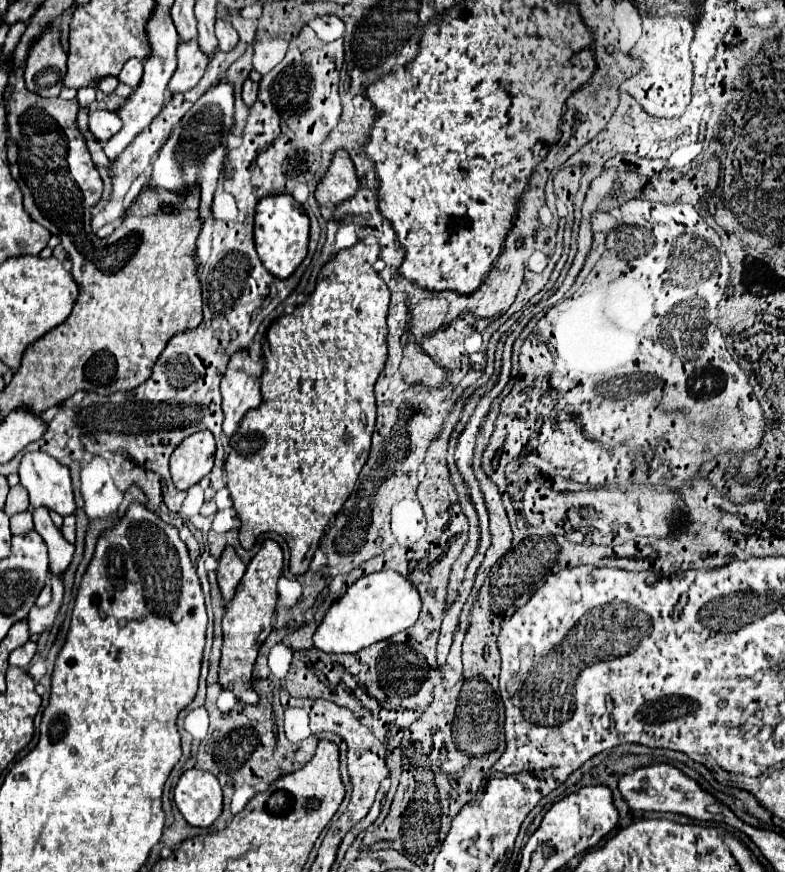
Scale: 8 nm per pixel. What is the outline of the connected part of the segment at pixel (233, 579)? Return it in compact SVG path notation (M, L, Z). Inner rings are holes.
M226 547L220 557L220 565L218 565L218 585L226 601L234 597L244 571L246 571L246 565L242 563L242 559L236 555L232 547Z

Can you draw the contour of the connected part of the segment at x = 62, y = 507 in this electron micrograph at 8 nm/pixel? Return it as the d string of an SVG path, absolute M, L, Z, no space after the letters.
M42 451L26 453L18 475L20 483L30 495L32 507L48 507L62 517L68 517L76 511L70 471L54 457Z

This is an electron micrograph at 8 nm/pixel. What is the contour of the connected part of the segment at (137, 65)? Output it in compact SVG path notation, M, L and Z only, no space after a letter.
M130 59L130 61L124 65L124 69L120 71L118 79L120 79L122 83L126 83L130 89L136 89L136 83L140 83L140 75L142 75L142 73L144 73L142 61L140 61L140 59Z

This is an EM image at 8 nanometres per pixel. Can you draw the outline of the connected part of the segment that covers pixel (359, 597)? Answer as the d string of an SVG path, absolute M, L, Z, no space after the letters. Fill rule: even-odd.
M398 571L370 573L358 579L336 603L332 603L314 633L314 645L326 653L358 653L364 647L412 627L418 621L420 609L422 601L410 579L402 577Z

